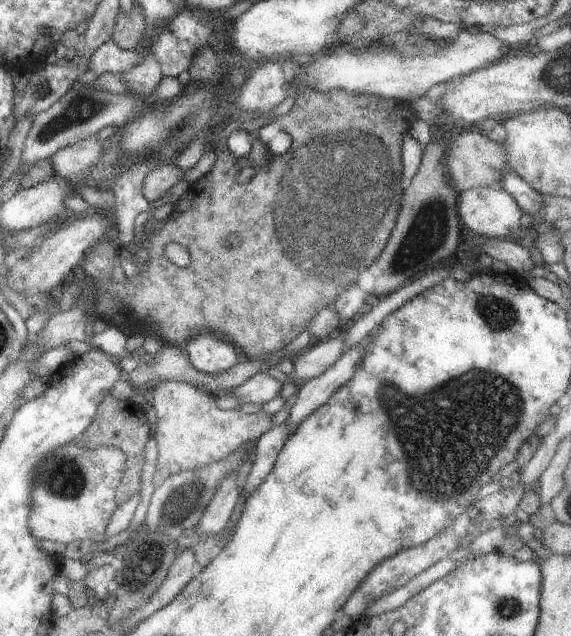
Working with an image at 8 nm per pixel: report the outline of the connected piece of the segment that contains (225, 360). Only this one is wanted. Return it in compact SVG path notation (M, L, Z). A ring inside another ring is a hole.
M199 334L197 338L187 340L182 351L192 368L203 374L219 374L237 362L233 346L215 340L211 334Z

